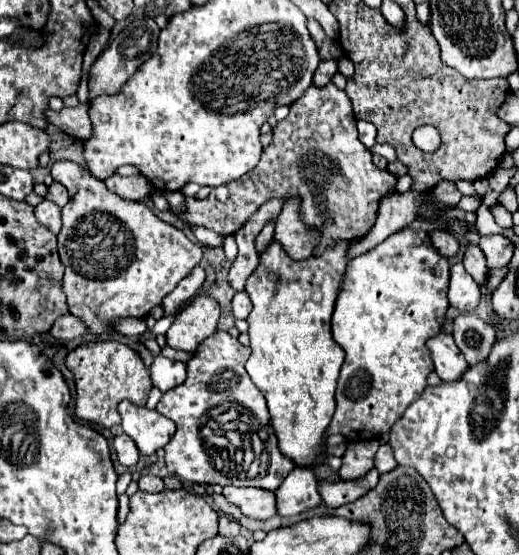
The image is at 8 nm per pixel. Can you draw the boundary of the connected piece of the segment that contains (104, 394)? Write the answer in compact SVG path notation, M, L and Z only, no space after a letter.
M99 340L81 344L67 354L67 368L75 376L77 384L77 400L75 400L75 416L79 420L87 420L93 424L101 424L103 428L111 428L121 422L117 404L121 400L131 400L137 406L145 406L149 390L153 382L149 378L149 370L135 350L117 340Z

